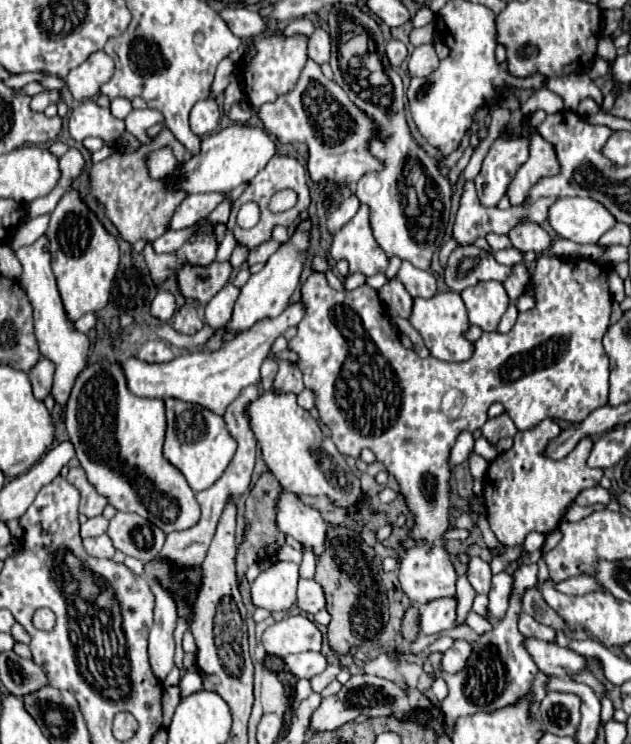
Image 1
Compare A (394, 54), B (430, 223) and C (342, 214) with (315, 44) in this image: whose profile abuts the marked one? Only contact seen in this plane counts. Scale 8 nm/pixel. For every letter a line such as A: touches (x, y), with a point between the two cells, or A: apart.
A: apart
B: touches (330, 43)
C: apart

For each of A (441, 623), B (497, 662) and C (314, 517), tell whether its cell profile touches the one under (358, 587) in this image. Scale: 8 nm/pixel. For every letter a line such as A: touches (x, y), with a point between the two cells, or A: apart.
A: apart
B: apart
C: touches (324, 543)

